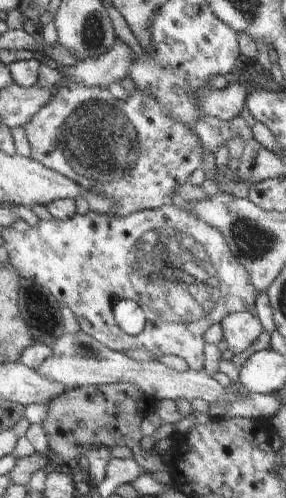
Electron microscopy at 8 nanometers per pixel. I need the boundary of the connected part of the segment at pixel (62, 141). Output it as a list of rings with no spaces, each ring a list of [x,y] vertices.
[[[61,82],[55,88],[54,97],[41,111],[35,116],[32,116],[32,121],[28,122],[23,129],[26,131],[26,136],[28,137],[30,148],[32,149],[30,158],[45,165],[45,167],[52,171],[73,179],[84,188],[89,186],[91,190],[109,196],[112,200],[116,201],[116,206],[120,206],[118,214],[123,216],[139,212],[140,210],[154,210],[155,208],[160,208],[163,203],[167,203],[169,197],[172,194],[178,193],[179,187],[188,181],[189,175],[193,171],[201,168],[201,163],[203,163],[202,156],[205,153],[200,145],[200,141],[193,132],[171,120],[170,117],[162,111],[162,108],[158,105],[158,101],[153,97],[153,92],[143,92],[135,89],[127,99],[121,101],[115,99],[105,88],[85,88],[75,83],[65,84]]]

